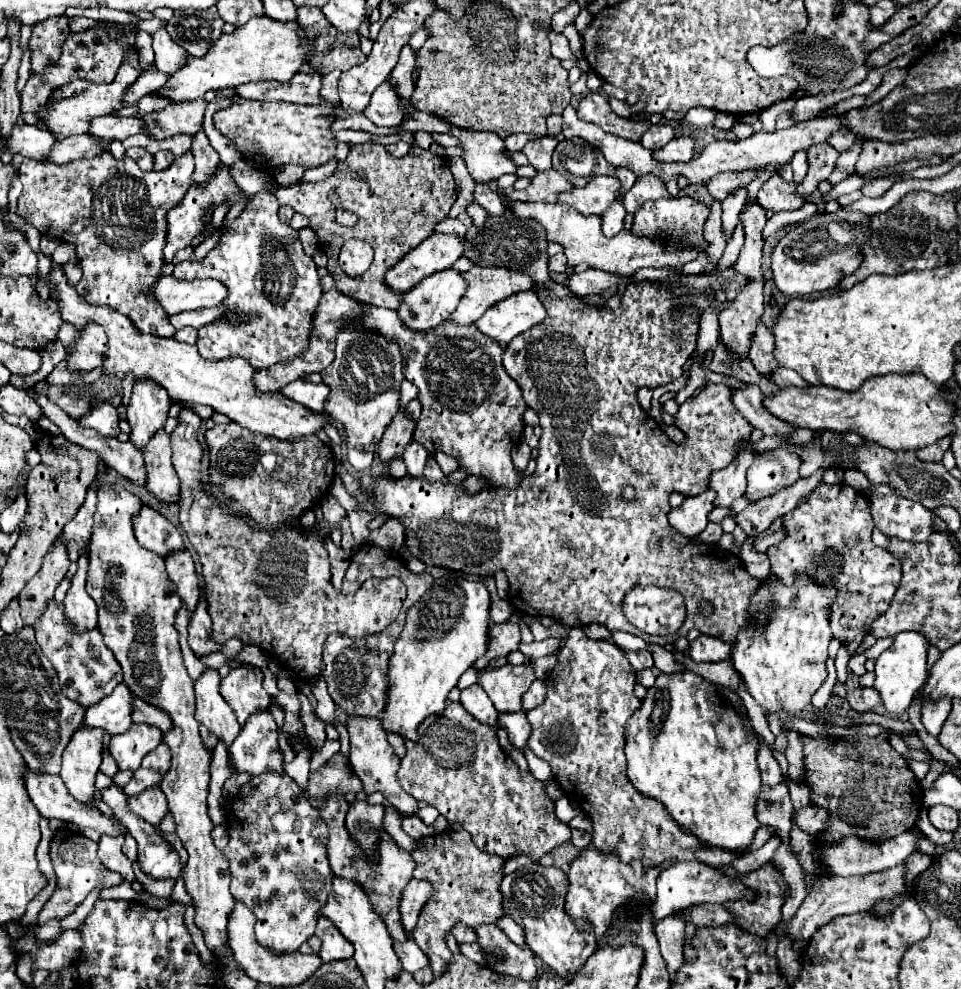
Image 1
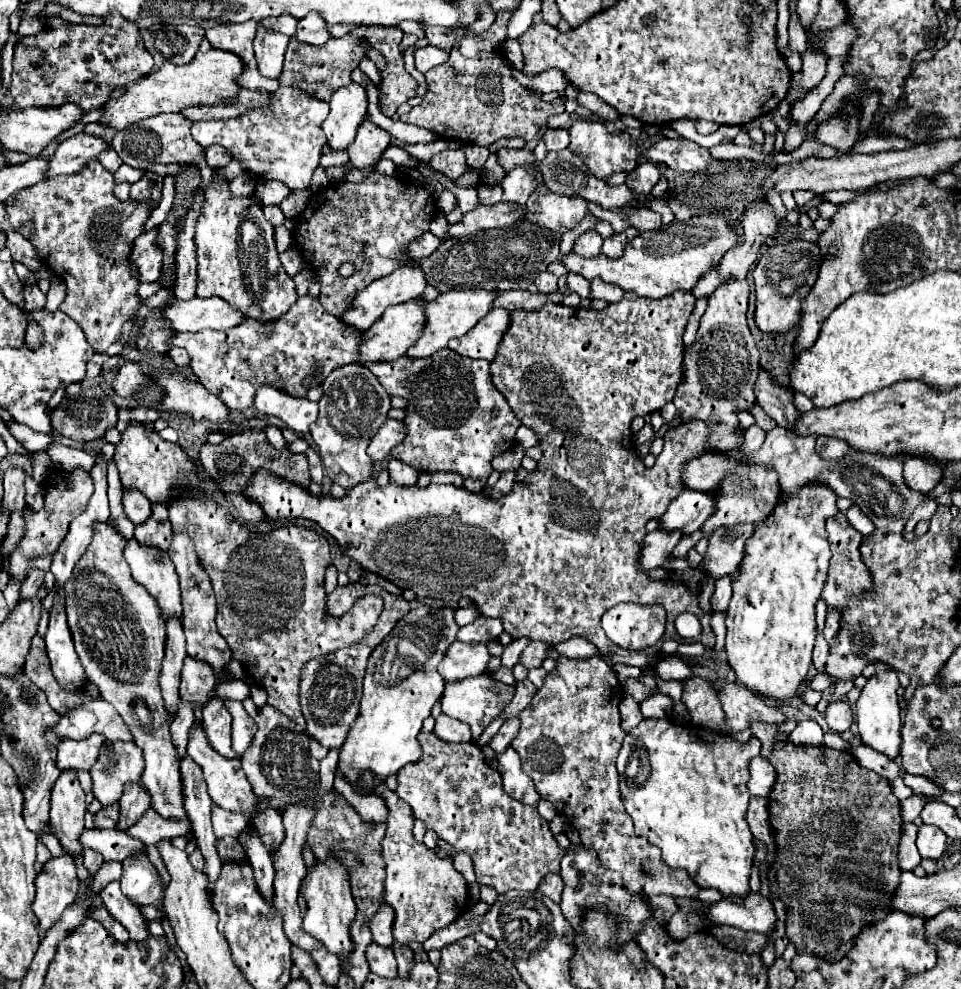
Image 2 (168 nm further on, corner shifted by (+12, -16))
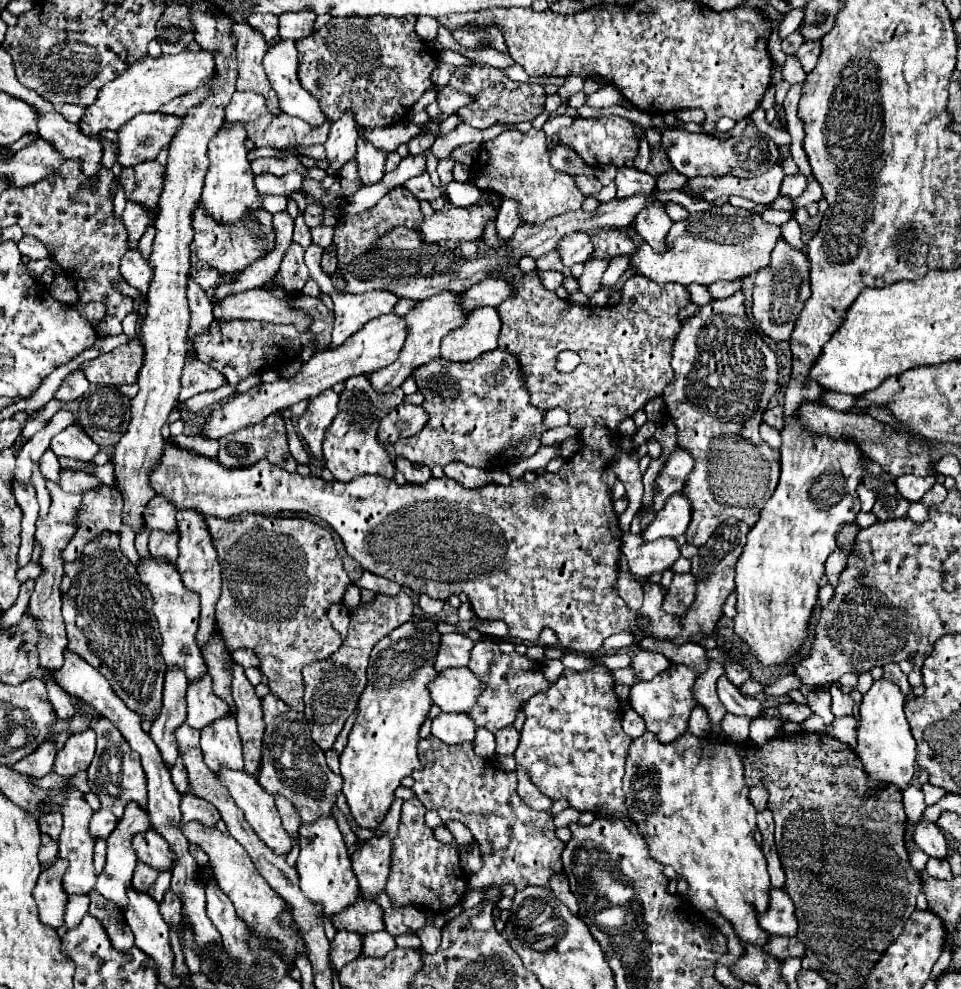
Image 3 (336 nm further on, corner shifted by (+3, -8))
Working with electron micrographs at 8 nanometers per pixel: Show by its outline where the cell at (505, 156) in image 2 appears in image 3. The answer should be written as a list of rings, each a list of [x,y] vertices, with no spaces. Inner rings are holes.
[[[531,128],[529,132],[505,130],[495,140],[485,142],[473,164],[473,186],[491,190],[503,198],[513,198],[519,204],[519,218],[523,224],[543,224],[545,220],[569,210],[579,210],[585,196],[575,186],[569,174],[551,168],[545,132]]]

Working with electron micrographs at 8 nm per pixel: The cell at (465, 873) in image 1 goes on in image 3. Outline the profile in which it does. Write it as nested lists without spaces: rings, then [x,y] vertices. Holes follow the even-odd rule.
[[[417,798],[403,802],[399,830],[397,830],[395,840],[393,840],[391,872],[389,872],[385,892],[391,898],[391,902],[395,904],[395,908],[399,908],[399,904],[401,906],[411,904],[411,906],[425,906],[430,910],[439,912],[441,910],[440,904],[453,906],[455,902],[461,900],[461,896],[467,888],[467,878],[461,872],[457,850],[465,842],[473,842],[473,836],[461,822],[457,822],[455,844],[443,844],[433,836],[433,830],[425,826],[423,814],[425,814],[425,808]]]

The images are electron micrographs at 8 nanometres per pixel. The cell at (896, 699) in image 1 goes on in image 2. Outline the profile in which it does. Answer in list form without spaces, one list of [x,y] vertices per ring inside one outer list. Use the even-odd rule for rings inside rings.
[[[888,668],[878,674],[874,674],[866,686],[862,688],[862,694],[856,702],[856,722],[858,722],[858,734],[862,742],[890,758],[896,758],[900,752],[900,706],[898,706],[898,672]]]

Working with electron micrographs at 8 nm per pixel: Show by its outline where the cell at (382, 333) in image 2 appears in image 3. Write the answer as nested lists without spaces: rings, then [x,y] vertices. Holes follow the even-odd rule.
[[[395,314],[379,316],[371,322],[367,322],[357,334],[347,338],[339,348],[315,352],[311,356],[311,360],[305,362],[293,378],[279,378],[269,384],[257,384],[251,390],[229,398],[229,402],[225,402],[221,408],[213,410],[207,416],[201,436],[209,438],[209,440],[219,440],[231,432],[237,432],[237,430],[249,426],[249,424],[263,422],[273,412],[285,410],[301,400],[309,400],[309,398],[321,394],[323,390],[335,386],[337,382],[345,382],[347,378],[359,376],[359,374],[371,374],[371,372],[395,362],[399,350],[403,348],[405,336],[407,336],[407,330],[405,330],[405,322],[401,316],[395,316]]]

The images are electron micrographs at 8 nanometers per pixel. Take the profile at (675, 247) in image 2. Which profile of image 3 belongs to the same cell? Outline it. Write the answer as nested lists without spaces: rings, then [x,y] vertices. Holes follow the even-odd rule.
[[[731,204],[713,206],[707,212],[695,212],[687,220],[675,222],[667,242],[669,250],[665,254],[655,252],[649,244],[641,244],[631,266],[639,268],[639,274],[647,276],[657,284],[679,282],[683,286],[697,282],[709,286],[717,280],[739,280],[757,274],[761,268],[771,264],[771,250],[781,238],[781,226],[769,224],[761,214],[733,208]]]

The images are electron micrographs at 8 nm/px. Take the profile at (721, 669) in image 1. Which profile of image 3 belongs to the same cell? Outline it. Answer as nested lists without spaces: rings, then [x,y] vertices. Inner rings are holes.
[[[789,702],[789,704],[781,704],[781,718],[789,720],[789,722],[795,722],[795,724],[801,724],[805,722],[807,718],[813,716],[813,712],[809,710],[807,704],[795,704],[795,702]]]

